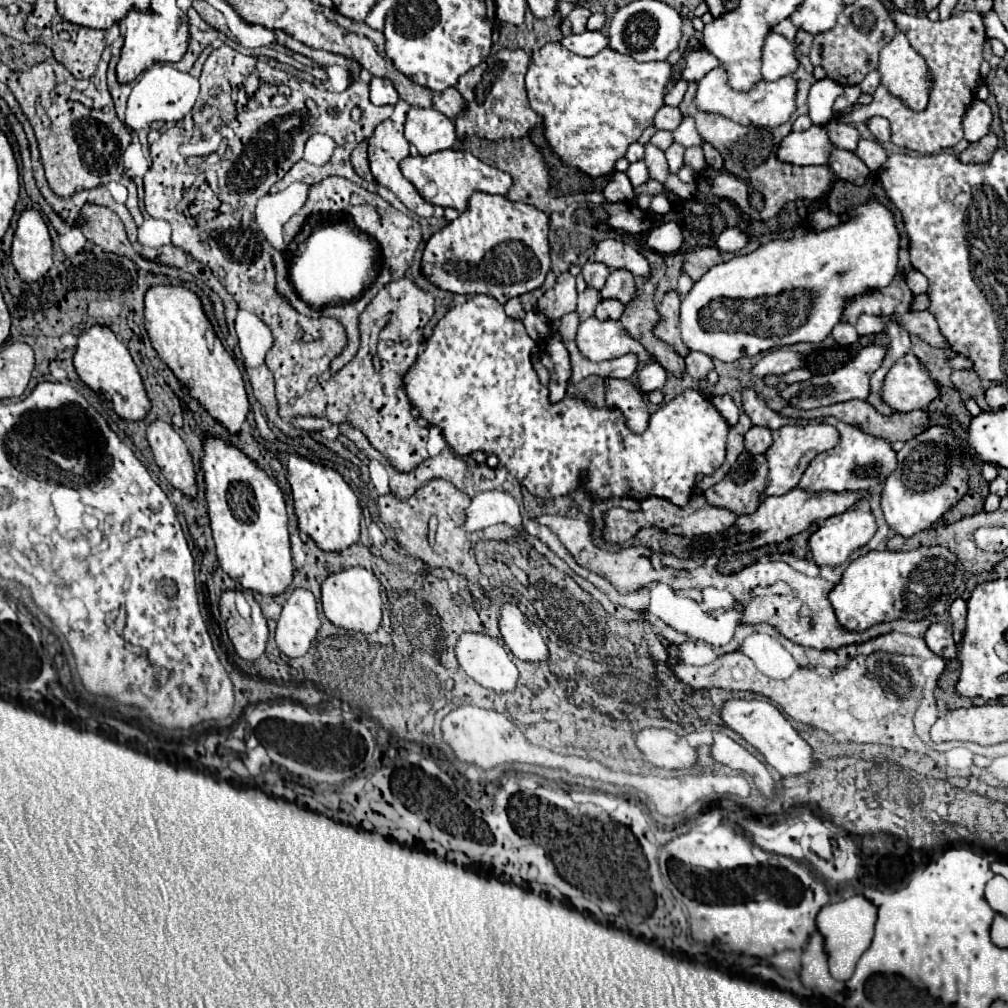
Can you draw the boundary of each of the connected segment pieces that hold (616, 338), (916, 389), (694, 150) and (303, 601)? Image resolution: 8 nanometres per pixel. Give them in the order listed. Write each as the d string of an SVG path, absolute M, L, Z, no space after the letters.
M589 317L579 325L577 345L581 353L591 361L605 361L613 357L621 357L625 353L635 353L641 363L647 363L651 357L645 353L645 347L629 337L625 329L621 329L619 321L597 321L597 317Z
M913 353L899 359L885 377L883 399L895 411L927 409L937 397L939 385L929 377L929 369Z
M689 147L685 151L685 165L691 165L695 171L701 171L705 167L705 155L701 147Z
M297 587L291 591L277 619L275 641L287 657L301 657L311 647L311 641L321 627L317 601L309 589Z

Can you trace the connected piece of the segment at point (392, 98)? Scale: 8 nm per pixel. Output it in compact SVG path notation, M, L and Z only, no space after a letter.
M373 77L371 79L371 101L373 105L395 105L399 101L399 95L389 79Z

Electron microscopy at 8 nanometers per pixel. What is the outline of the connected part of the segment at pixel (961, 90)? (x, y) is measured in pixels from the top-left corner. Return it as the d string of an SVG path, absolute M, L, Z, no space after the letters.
M891 11L891 19L895 21L897 29L907 35L911 47L917 49L917 53L921 53L921 57L927 63L927 75L931 79L927 107L923 111L913 111L909 109L909 105L905 105L905 101L899 101L899 97L893 97L883 85L879 85L869 105L847 107L839 111L837 117L845 123L859 123L871 115L887 117L893 129L891 141L899 147L913 149L921 155L951 149L963 139L961 121L977 97L979 65L983 61L981 49L987 41L981 15L973 11L963 11L961 15L951 15L945 21L929 21L927 17L911 17L901 11Z

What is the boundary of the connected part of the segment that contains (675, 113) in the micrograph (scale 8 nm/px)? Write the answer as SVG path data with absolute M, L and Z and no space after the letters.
M663 105L657 115L655 115L655 127L657 129L667 129L667 131L675 131L683 121L683 113L677 107L669 107Z

